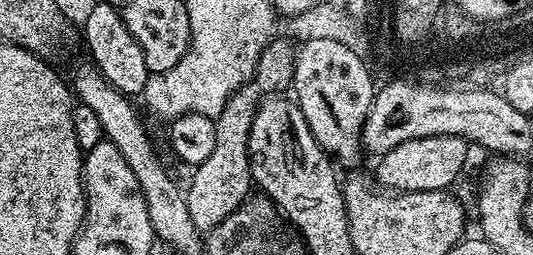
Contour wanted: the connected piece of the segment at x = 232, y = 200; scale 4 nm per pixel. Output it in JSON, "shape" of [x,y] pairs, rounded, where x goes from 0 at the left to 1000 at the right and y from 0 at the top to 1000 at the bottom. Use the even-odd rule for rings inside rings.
{"shape":[[[525,157],[505,165],[501,188],[493,188],[473,306],[437,365],[418,416],[418,439],[411,439],[403,471],[403,580],[396,592],[396,612],[388,612],[388,627],[381,627],[381,643],[360,671],[362,718],[347,745],[351,831],[358,831],[358,863],[366,863],[370,902],[402,902],[469,773],[478,729],[467,655],[471,486],[492,384],[540,357],[548,341],[555,231],[552,169]]]}

